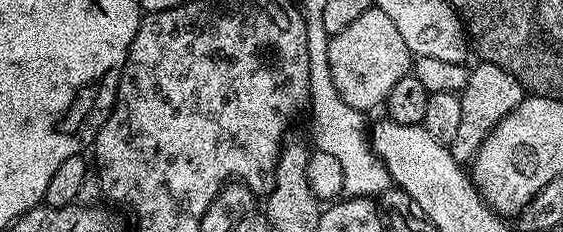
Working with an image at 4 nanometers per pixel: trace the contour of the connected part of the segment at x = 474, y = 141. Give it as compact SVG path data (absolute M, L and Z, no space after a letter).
M479 62L478 67L469 68L470 76L460 93L460 125L458 126L456 137L452 137L449 149L454 160L466 165L473 160L474 155L480 149L480 145L492 133L492 129L516 105L520 105L524 98L524 89L512 73L500 69L500 65L495 63Z

